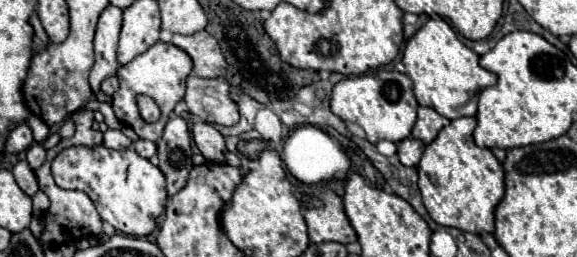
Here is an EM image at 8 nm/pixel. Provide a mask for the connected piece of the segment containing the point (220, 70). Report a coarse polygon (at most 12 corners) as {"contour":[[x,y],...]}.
{"contour":[[201,30],[173,34],[171,42],[191,56],[195,76],[225,76],[217,40]]}

